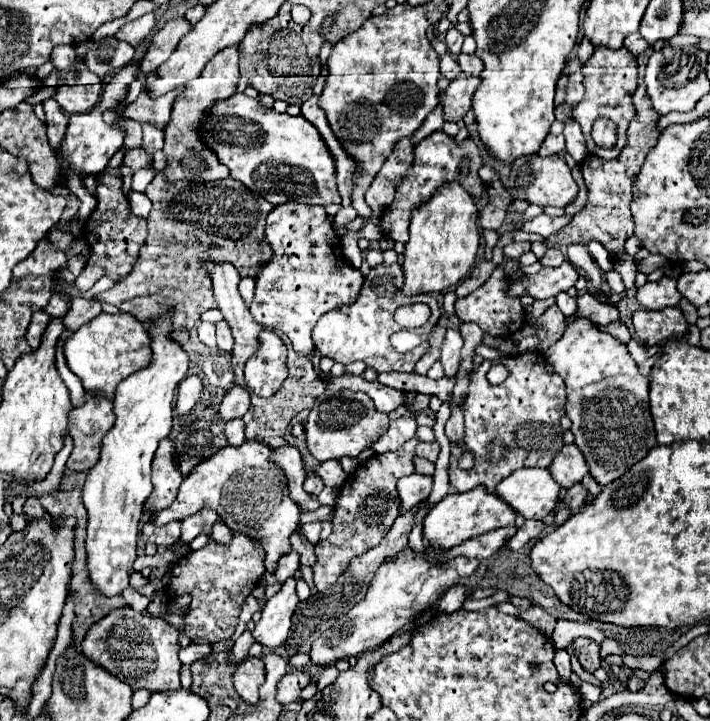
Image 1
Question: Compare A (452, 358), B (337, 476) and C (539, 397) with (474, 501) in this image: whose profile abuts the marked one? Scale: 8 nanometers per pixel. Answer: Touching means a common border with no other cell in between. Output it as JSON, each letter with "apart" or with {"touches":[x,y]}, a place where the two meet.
{"A":"apart","B":"apart","C":{"touches":[472,488]}}

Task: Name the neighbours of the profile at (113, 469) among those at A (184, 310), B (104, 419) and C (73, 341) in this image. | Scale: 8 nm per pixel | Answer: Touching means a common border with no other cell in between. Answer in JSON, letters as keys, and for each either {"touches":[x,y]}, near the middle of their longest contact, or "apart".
{"A":{"touches":[160,317]},"B":{"touches":[104,436]},"C":{"touches":[140,368]}}

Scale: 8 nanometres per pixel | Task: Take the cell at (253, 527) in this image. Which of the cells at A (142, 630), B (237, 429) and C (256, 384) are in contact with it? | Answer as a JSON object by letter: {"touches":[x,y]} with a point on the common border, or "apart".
{"A":"apart","B":{"touches":[237,445]},"C":"apart"}

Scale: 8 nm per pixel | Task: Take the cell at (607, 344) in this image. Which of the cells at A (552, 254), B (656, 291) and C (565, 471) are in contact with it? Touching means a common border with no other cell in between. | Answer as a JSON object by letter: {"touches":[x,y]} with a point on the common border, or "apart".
{"A":"apart","B":"apart","C":{"touches":[582,455]}}

